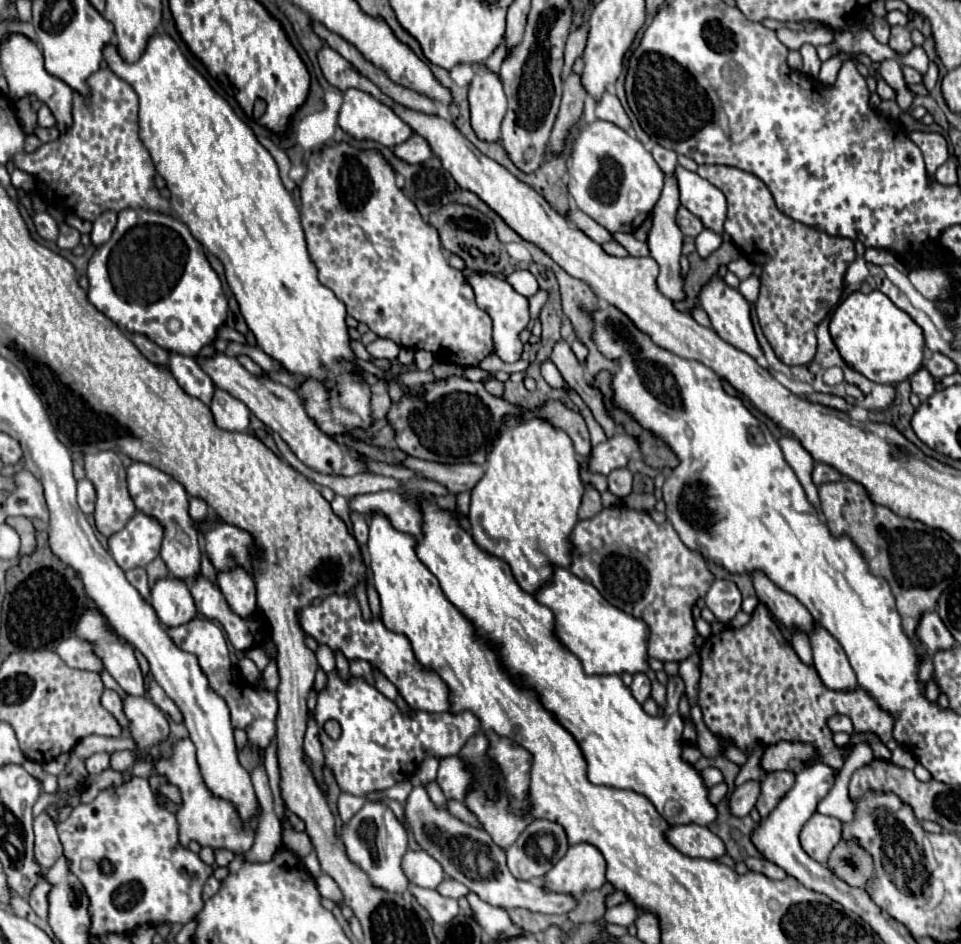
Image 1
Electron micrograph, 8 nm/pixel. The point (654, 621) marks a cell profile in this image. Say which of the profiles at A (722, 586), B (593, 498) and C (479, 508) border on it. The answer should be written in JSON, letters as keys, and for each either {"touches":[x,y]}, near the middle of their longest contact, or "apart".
{"A":{"touches":[708,588]},"B":{"touches":[593,516]},"C":{"touches":[572,543]}}

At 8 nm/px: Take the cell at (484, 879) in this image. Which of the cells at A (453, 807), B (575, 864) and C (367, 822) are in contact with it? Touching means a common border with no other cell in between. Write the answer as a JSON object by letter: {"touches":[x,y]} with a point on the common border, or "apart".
{"A":{"touches":[462,820]},"B":{"touches":[556,891]},"C":{"touches":[403,827]}}

